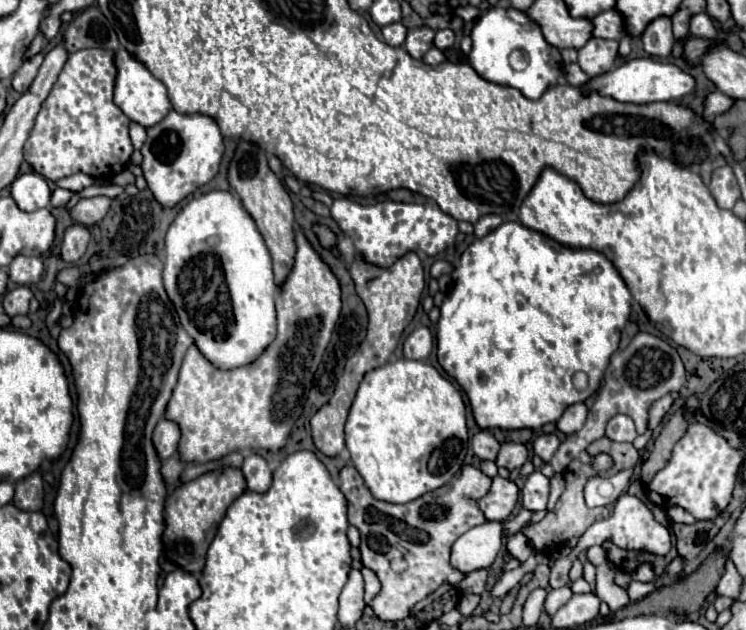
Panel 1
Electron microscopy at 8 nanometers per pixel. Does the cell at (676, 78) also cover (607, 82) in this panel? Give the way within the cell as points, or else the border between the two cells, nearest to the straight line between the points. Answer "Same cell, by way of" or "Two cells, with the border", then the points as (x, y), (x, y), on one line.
Same cell, by way of (649, 72)

